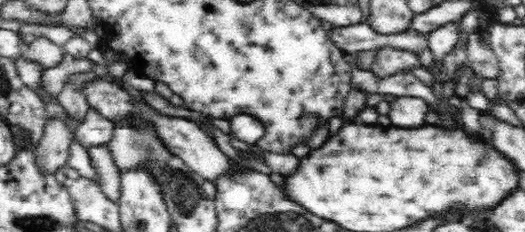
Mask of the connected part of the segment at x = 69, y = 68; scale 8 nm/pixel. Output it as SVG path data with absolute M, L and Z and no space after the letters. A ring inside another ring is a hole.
M64 53L64 58L55 67L40 69L40 79L38 79L38 87L34 90L36 94L44 99L44 103L50 100L57 101L62 93L63 83L70 79L70 75L77 72L87 72L91 69L90 61L80 60L74 56Z

